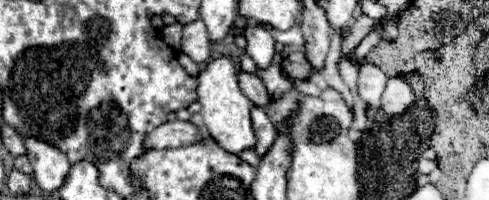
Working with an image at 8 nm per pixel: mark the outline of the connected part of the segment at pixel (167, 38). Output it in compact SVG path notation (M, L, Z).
M178 22L172 24L172 26L164 26L162 38L164 38L164 42L166 42L174 52L178 52L178 50L180 50L180 40L182 40L182 26L180 26Z

